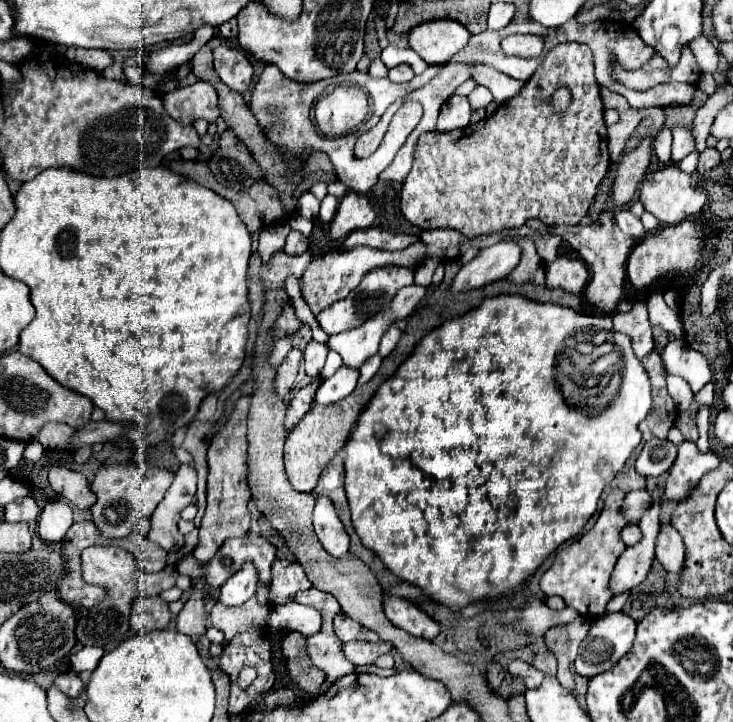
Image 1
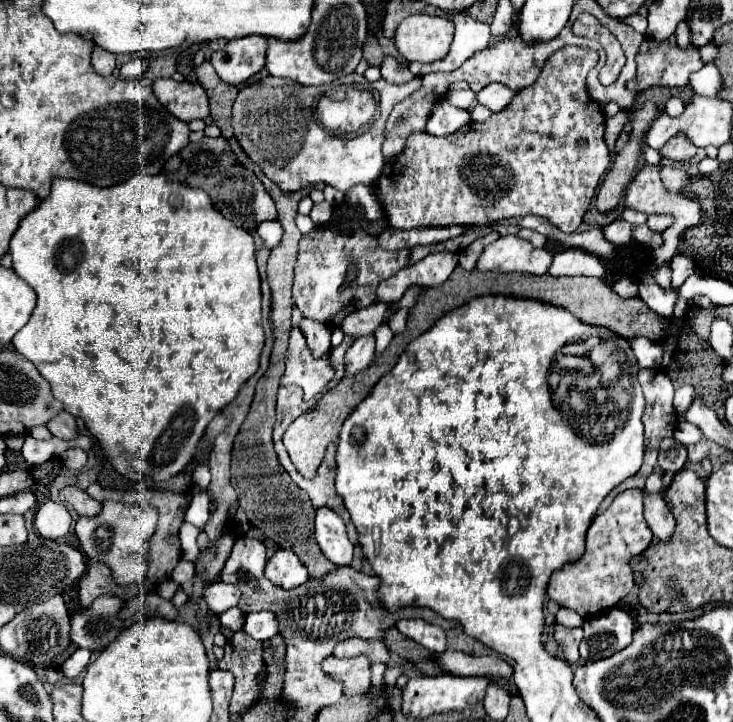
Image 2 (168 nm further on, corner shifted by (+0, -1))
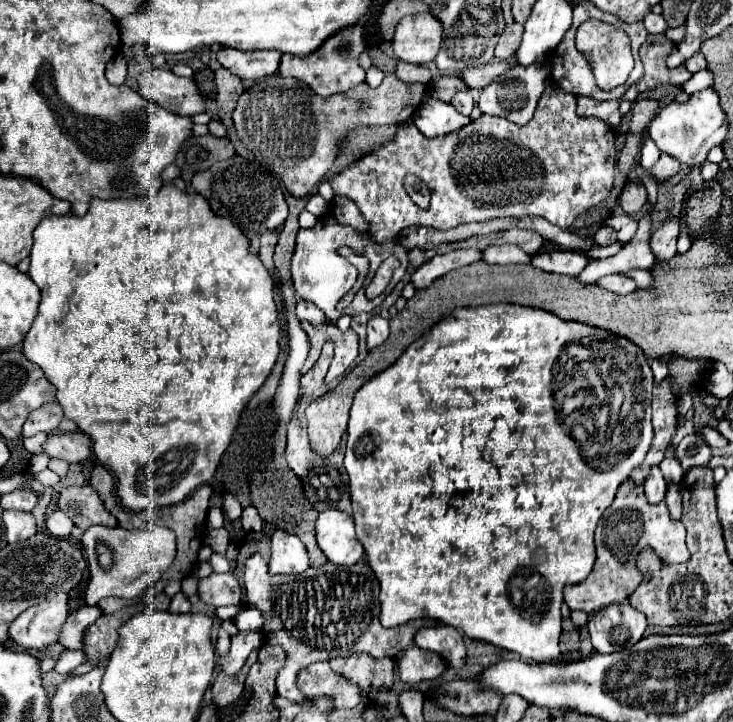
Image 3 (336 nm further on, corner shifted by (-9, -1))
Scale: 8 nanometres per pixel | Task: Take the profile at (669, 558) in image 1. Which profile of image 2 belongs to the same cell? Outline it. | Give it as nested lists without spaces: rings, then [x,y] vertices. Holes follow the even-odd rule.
[[[658,493],[644,495],[644,519],[652,529],[654,539],[658,539],[660,543],[672,541],[676,519],[670,515],[666,501]]]

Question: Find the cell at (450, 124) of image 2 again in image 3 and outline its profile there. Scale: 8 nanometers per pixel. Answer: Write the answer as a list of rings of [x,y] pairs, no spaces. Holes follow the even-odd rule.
[[[425,99],[413,113],[413,121],[417,125],[417,129],[427,137],[441,137],[445,133],[457,131],[459,127],[465,127],[467,123],[471,123],[469,117],[461,115],[451,103],[439,101],[439,99]]]

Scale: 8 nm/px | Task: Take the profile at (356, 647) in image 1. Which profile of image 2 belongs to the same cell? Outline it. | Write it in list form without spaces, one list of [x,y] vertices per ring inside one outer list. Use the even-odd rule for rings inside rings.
[[[364,655],[338,659],[326,657],[324,671],[344,681],[344,695],[364,695],[370,689],[370,661]]]

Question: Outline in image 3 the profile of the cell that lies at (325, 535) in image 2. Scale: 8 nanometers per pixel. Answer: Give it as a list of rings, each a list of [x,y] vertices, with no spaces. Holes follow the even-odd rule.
[[[339,509],[319,513],[315,535],[319,549],[335,565],[353,565],[363,557],[363,545],[355,537],[353,519]]]

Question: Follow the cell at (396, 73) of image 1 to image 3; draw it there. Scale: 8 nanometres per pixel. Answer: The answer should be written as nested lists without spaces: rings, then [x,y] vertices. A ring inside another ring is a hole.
[[[403,61],[397,63],[395,75],[403,83],[423,83],[423,85],[427,85],[431,81],[431,71],[425,65],[409,65],[409,63],[403,63]]]

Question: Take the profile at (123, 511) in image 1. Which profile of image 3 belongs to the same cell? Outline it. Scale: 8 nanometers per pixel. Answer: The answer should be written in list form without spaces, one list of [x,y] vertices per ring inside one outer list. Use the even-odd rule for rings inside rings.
[[[151,525],[141,531],[125,531],[121,527],[89,527],[81,545],[89,563],[89,583],[85,589],[85,603],[97,605],[105,597],[133,599],[143,593],[153,581],[157,581],[175,559],[175,533],[167,527]]]

